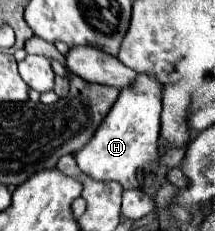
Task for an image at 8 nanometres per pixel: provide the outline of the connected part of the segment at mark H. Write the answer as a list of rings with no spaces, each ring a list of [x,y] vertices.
[[[139,75],[131,87],[121,89],[119,99],[107,113],[107,119],[95,131],[93,139],[75,153],[81,171],[99,181],[119,181],[123,189],[135,189],[137,169],[153,171],[157,161],[157,139],[161,131],[161,83],[153,75]]]

